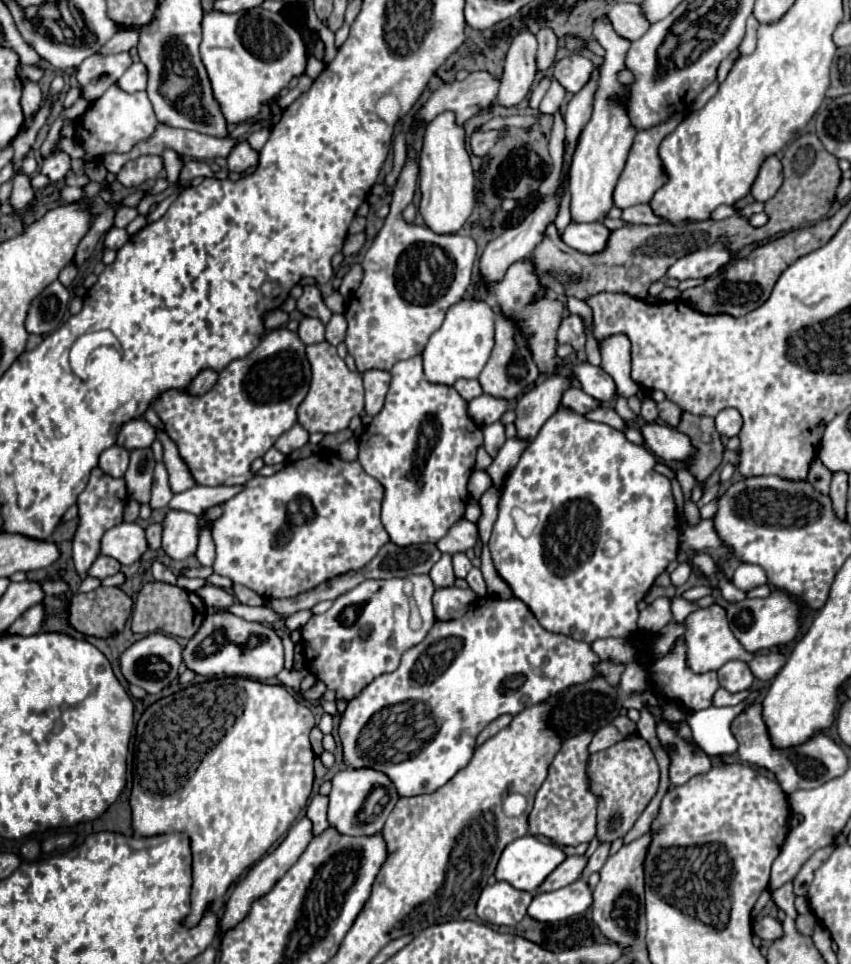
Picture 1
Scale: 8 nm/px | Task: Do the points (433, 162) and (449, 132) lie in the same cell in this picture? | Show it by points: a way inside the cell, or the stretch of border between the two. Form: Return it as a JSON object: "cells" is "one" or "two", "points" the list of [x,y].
{"cells":"one","points":[[442,140]]}

